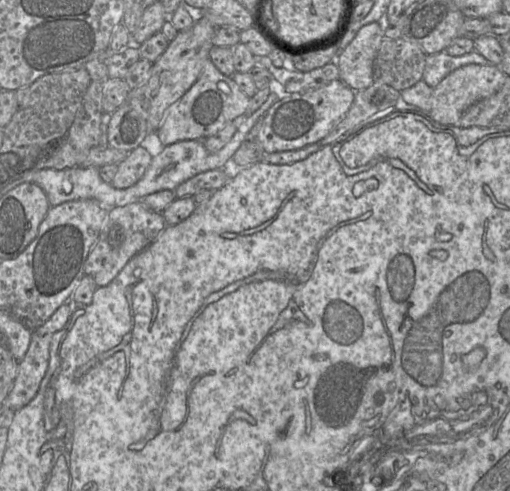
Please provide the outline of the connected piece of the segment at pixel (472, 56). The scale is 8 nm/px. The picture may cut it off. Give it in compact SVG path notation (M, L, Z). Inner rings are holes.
M474 50L463 56L451 56L446 51L429 54L422 79L434 89L452 71L468 64L488 65L490 62Z

